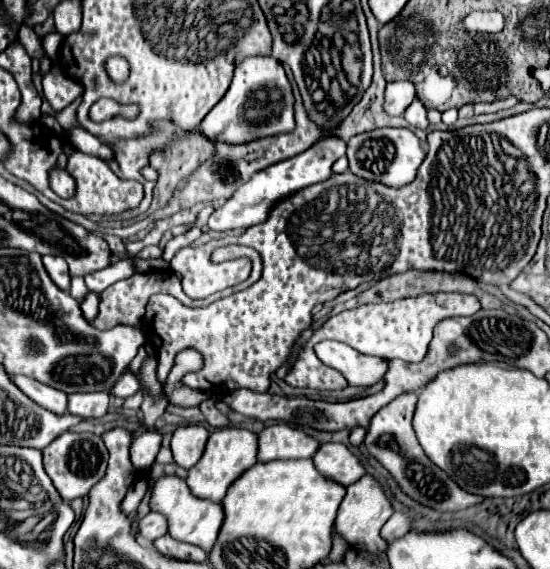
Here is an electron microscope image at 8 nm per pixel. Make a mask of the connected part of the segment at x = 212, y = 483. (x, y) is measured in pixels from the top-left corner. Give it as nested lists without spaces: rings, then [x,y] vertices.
[[[220,428],[216,432],[210,434],[208,442],[206,442],[206,450],[204,456],[200,458],[200,462],[196,462],[186,476],[186,484],[190,488],[190,492],[194,496],[200,496],[204,500],[212,500],[212,502],[220,502],[228,490],[228,486],[250,466],[256,464],[256,434],[244,428]]]

